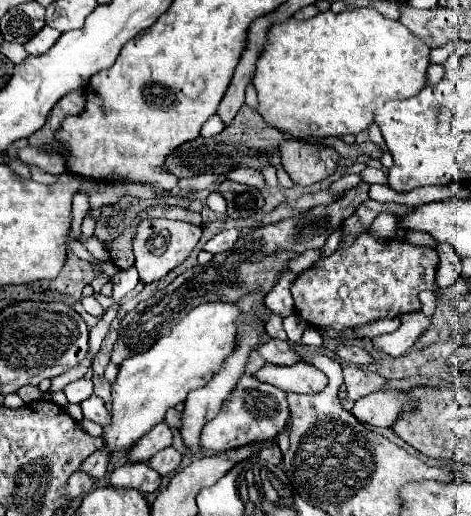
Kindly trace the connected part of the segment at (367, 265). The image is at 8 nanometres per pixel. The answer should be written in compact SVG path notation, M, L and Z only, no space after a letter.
M362 231L352 245L338 247L332 255L320 259L292 283L296 313L316 329L348 329L384 317L400 317L420 309L418 293L422 289L440 291L434 281L438 253L430 247L418 247L408 241L378 239Z

